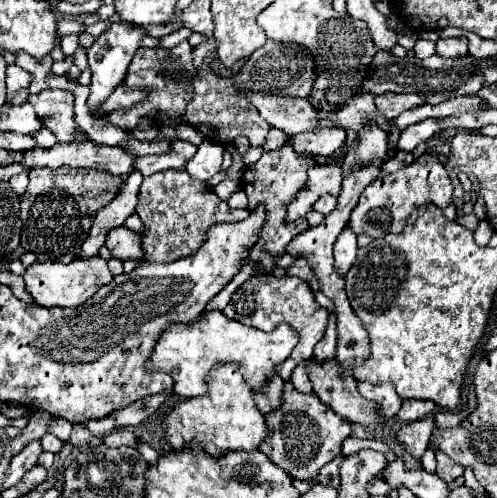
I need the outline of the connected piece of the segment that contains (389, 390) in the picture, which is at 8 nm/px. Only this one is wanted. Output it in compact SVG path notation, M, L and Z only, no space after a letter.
M359 382L357 384L359 392L365 392L365 396L373 396L379 406L379 414L381 416L389 416L393 418L397 414L397 410L401 408L401 398L395 392L395 388L391 384L369 384L369 382Z

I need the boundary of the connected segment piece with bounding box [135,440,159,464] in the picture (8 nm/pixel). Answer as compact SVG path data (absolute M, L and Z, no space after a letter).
M137 440L137 444L135 444L135 450L149 462L149 464L153 464L157 458L159 458L159 454L149 446L149 444L145 444L145 442L141 442L141 440Z

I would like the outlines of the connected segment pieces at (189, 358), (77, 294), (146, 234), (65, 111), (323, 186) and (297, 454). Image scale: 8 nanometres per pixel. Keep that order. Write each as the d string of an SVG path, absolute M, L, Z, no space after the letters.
M219 310L203 312L193 324L169 324L163 328L145 368L149 372L167 372L175 382L175 394L181 398L203 396L207 392L205 376L211 366L219 362L235 362L251 388L261 388L267 384L267 376L275 372L275 366L283 362L293 346L297 344L297 336L291 326L279 324L273 332L259 332L255 328L247 328L237 320L229 320Z
M93 256L87 260L75 260L71 264L35 262L25 270L23 280L25 280L25 290L33 296L33 300L37 304L41 304L45 308L53 308L53 306L77 308L79 304L89 300L101 286L109 284L113 280L113 276L107 268L107 260L103 260L101 256Z
M181 166L179 170L165 170L165 172L153 174L153 176L143 180L143 188L139 190L137 214L139 214L139 218L141 218L145 226L144 232L141 235L141 246L143 252L145 252L145 260L161 264L161 262L179 260L183 256L191 256L191 252L195 252L199 248L199 244L203 242L203 236L205 236L209 226L213 226L217 222L243 220L243 216L247 216L247 210L231 210L227 206L227 202L217 198L217 194L213 192L211 186L207 186L201 180L189 176L187 168Z
M43 90L39 94L31 94L29 102L35 106L39 116L47 120L45 128L49 128L61 142L85 140L85 132L75 124L73 118L73 96L65 90Z
M327 162L323 166L311 164L311 168L307 170L307 180L303 190L297 192L297 196L291 200L291 204L287 204L287 222L295 222L297 218L305 218L307 212L313 210L313 204L325 196L325 194L333 194L337 196L341 190L343 183L343 170L341 164L337 162Z
M285 382L281 398L281 406L265 414L269 434L259 444L259 450L295 480L313 480L319 468L341 454L341 442L351 436L349 424L331 424L331 420L327 420L327 404L323 404L315 392L297 392L291 382Z

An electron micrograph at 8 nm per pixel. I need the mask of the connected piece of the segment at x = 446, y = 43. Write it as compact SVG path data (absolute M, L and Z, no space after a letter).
M441 38L437 42L437 54L443 58L459 58L467 56L467 38Z

